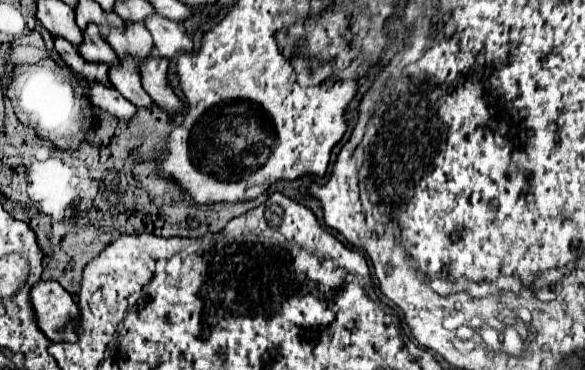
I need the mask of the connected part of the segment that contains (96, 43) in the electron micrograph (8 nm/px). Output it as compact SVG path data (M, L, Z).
M88 26L88 30L84 32L84 44L78 50L88 62L104 62L106 66L116 66L118 56L102 36L100 26Z

